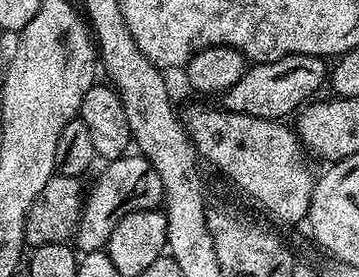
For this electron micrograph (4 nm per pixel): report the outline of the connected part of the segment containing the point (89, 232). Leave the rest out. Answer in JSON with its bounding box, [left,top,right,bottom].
[74,154,164,253]

